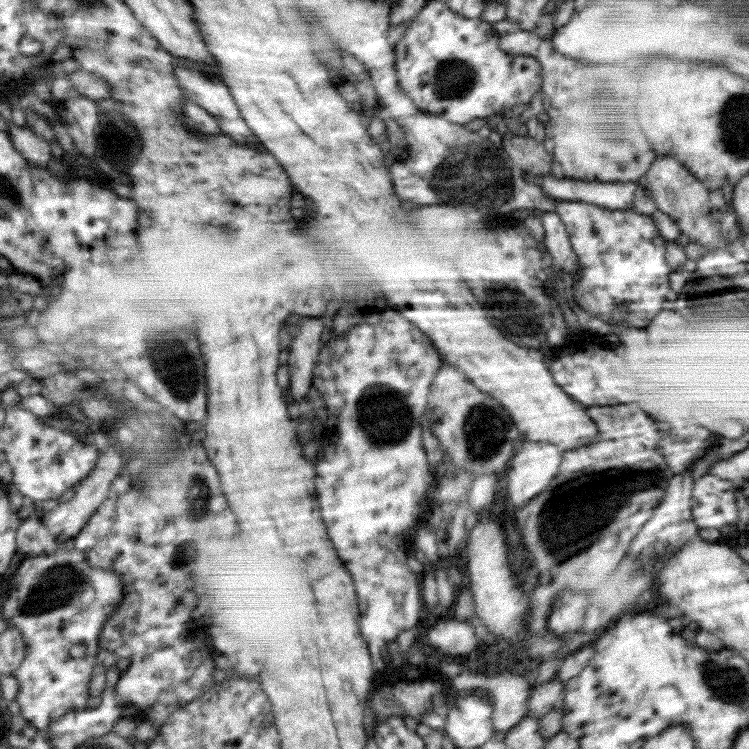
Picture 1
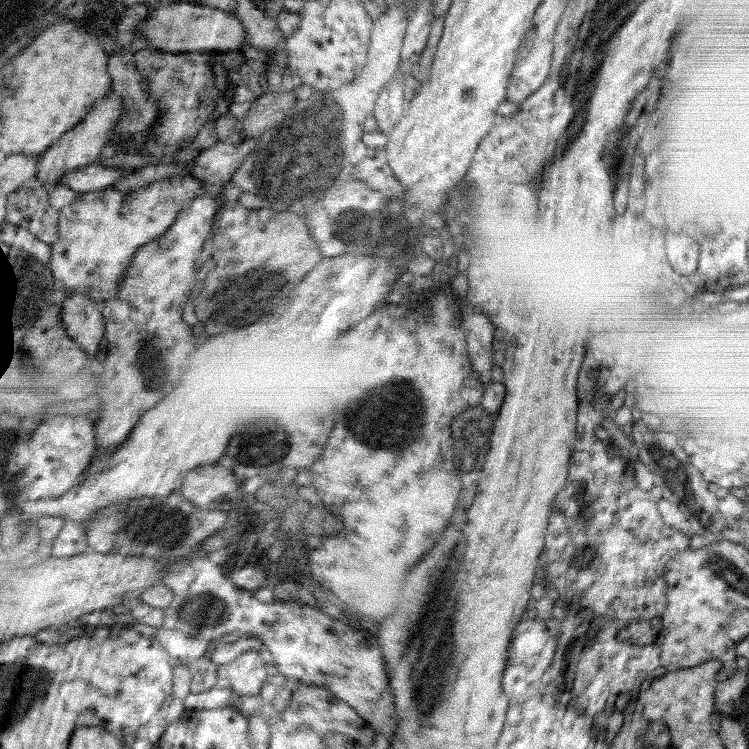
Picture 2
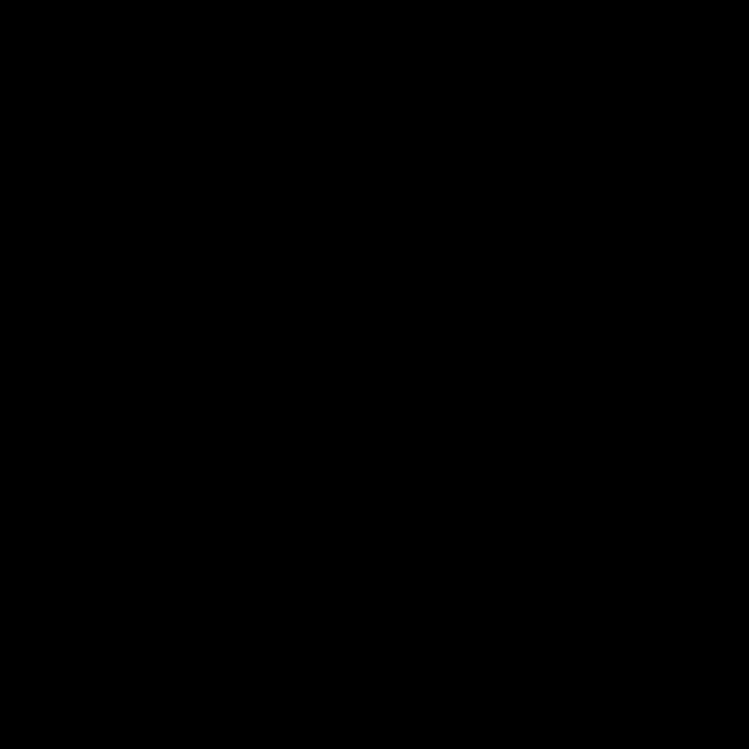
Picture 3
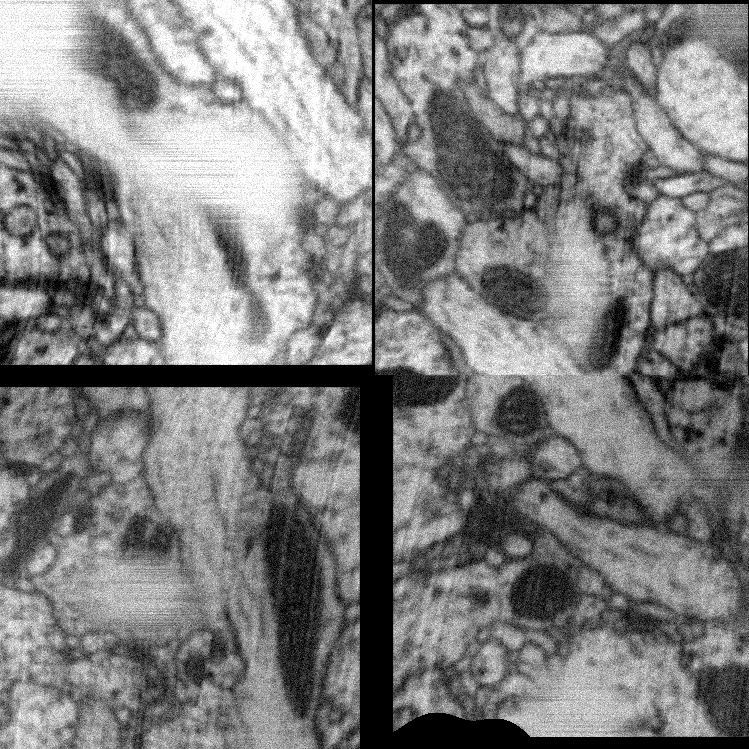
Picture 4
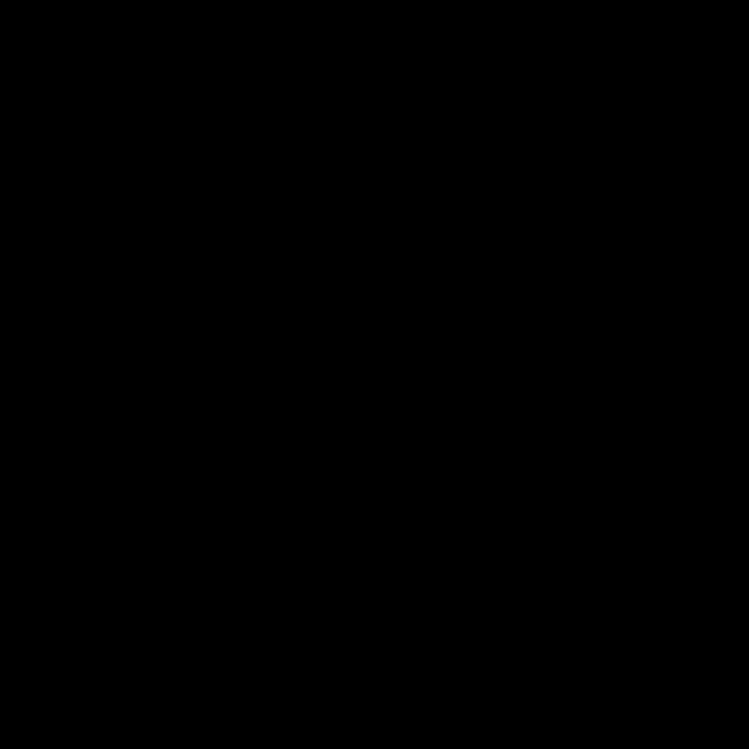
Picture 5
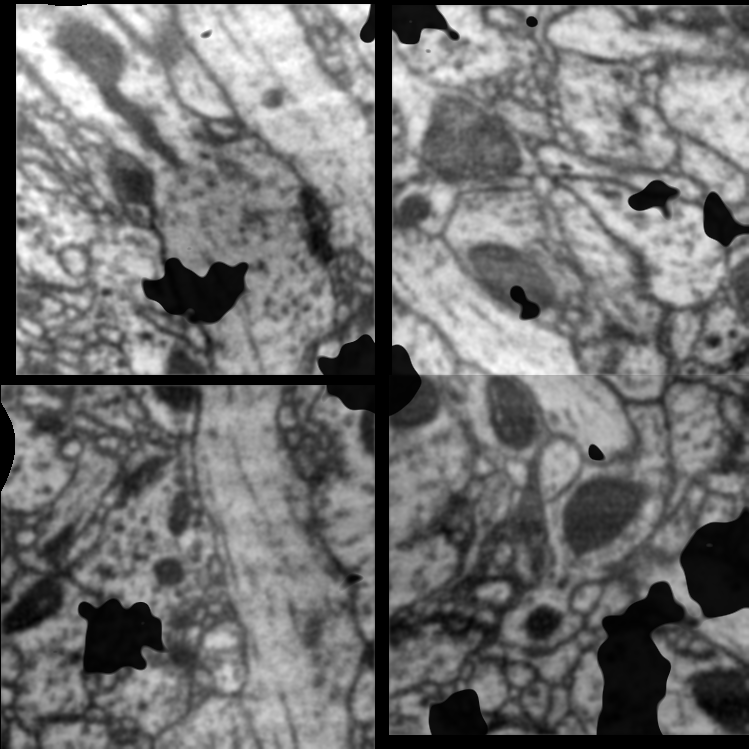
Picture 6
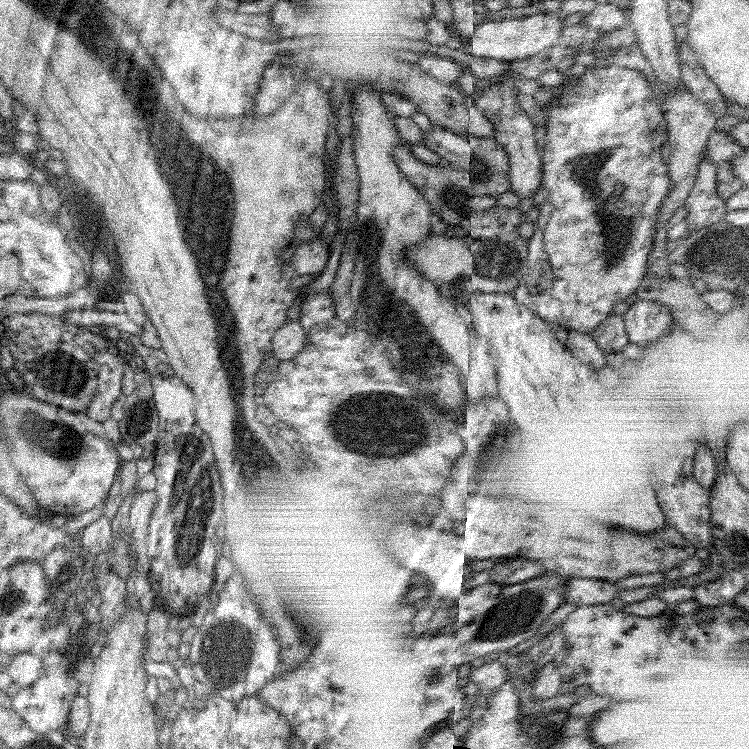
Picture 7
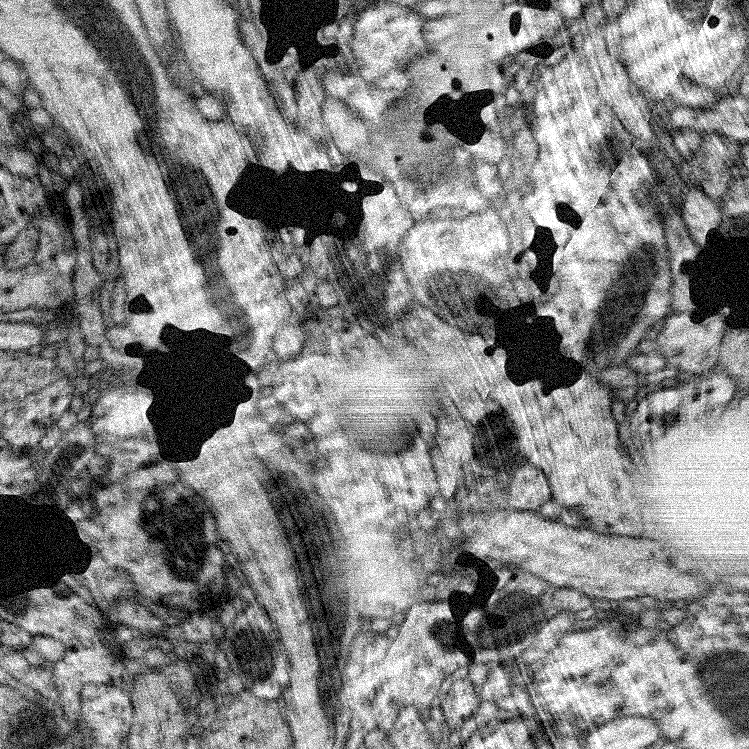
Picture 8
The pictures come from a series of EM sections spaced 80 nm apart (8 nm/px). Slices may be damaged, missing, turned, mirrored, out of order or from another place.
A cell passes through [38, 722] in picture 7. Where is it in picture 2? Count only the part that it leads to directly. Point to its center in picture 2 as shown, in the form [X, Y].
[705, 585]

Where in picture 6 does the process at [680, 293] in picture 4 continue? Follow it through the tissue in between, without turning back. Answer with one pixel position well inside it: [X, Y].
[682, 326]

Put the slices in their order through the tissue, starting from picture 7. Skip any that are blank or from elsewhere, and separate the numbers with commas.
7, 8, 4, 2, 6, 1

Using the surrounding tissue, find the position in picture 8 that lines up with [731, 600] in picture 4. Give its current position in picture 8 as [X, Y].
[707, 591]

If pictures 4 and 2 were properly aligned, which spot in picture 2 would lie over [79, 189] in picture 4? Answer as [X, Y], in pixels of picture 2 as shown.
[644, 176]

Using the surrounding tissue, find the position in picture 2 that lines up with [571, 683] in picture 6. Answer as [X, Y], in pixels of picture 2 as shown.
[167, 665]

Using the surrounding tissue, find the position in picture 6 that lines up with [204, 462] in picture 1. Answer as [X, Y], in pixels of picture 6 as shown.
[189, 479]

